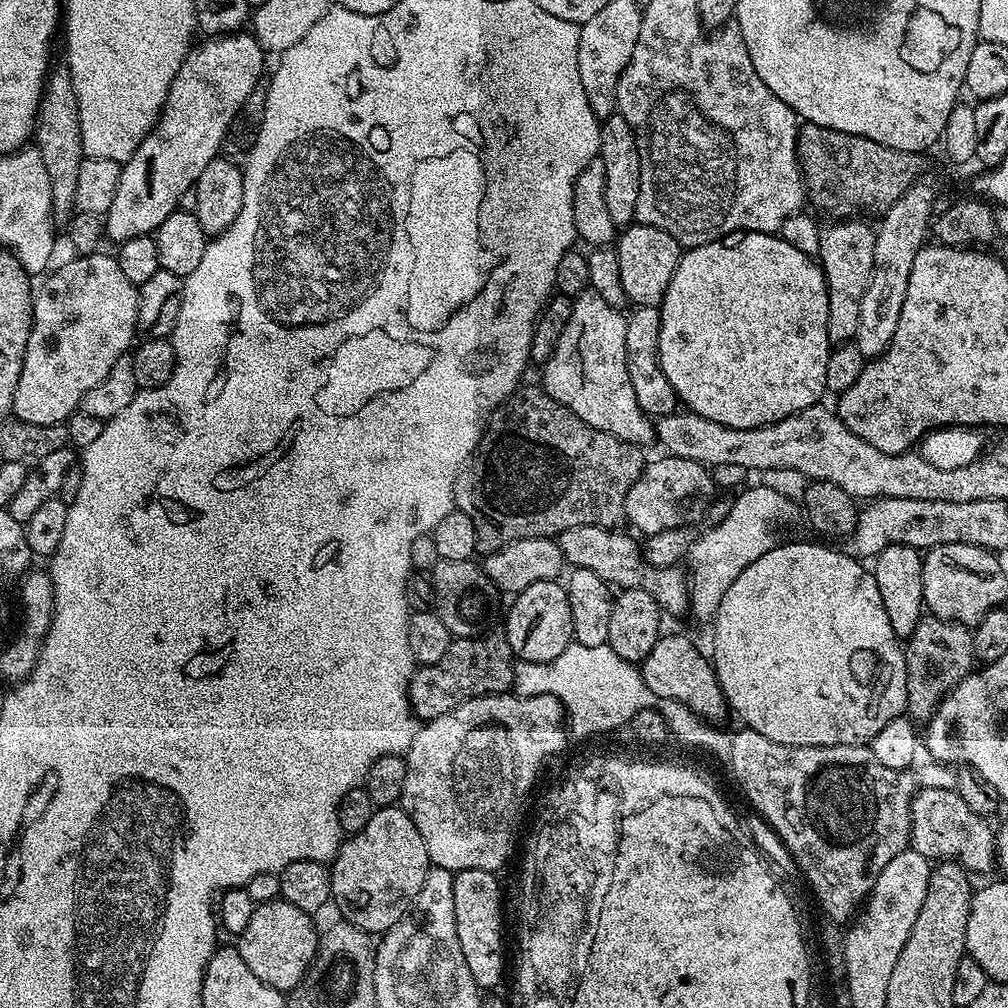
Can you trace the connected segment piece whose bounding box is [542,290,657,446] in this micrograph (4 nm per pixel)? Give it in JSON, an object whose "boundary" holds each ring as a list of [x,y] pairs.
{"boundary":[[[585,290],[572,302],[570,322],[566,322],[566,330],[562,330],[562,338],[558,338],[558,346],[554,346],[554,354],[543,365],[544,384],[542,390],[550,398],[554,398],[562,406],[566,406],[575,416],[582,418],[590,426],[600,428],[603,432],[625,440],[633,446],[645,446],[657,439],[653,421],[638,406],[638,398],[634,398],[634,382],[630,382],[630,370],[626,358],[626,326],[625,313],[620,313],[617,305],[606,302],[602,294]]]}

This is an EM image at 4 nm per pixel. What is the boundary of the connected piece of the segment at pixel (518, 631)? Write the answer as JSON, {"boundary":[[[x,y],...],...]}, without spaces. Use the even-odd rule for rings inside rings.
{"boundary":[[[559,579],[534,582],[534,586],[526,586],[526,590],[515,593],[513,600],[516,601],[508,612],[503,635],[517,661],[550,662],[573,643],[568,590]]]}

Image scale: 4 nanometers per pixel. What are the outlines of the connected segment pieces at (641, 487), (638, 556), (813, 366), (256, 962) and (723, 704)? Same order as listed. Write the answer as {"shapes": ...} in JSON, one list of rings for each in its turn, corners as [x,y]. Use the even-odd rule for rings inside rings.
{"shapes":[[[[671,454],[661,457],[661,460],[649,459],[645,463],[640,469],[640,477],[629,486],[624,495],[627,523],[632,523],[637,528],[637,533],[644,532],[645,537],[681,527],[687,521],[684,519],[687,518],[692,503],[710,495],[712,488],[714,489],[713,473],[705,465]]],[[[583,524],[574,526],[570,530],[560,533],[558,543],[565,561],[572,568],[586,568],[594,570],[598,578],[608,581],[609,585],[617,589],[641,588],[650,593],[656,603],[660,605],[665,613],[672,616],[680,616],[689,611],[690,608],[690,584],[679,572],[680,568],[655,568],[647,563],[641,545],[636,540],[635,535],[627,536],[620,530],[609,530],[603,524]]],[[[732,232],[721,240],[700,244],[681,255],[678,270],[670,278],[670,286],[660,301],[660,368],[666,374],[670,386],[675,390],[679,403],[689,412],[695,412],[710,422],[722,422],[731,428],[761,428],[778,422],[798,410],[821,403],[826,392],[826,362],[830,351],[828,338],[828,283],[824,280],[824,269],[813,257],[802,254],[798,246],[792,246],[784,237],[770,232]]],[[[283,898],[258,904],[254,914],[250,914],[246,930],[242,930],[238,937],[242,962],[250,966],[254,978],[285,994],[297,988],[307,976],[308,968],[316,957],[316,948],[320,944],[318,928],[316,932],[312,920],[309,913],[298,910],[298,906],[290,906],[290,902]]],[[[661,635],[654,650],[650,650],[650,654],[642,661],[642,675],[653,697],[684,704],[705,722],[720,722],[716,720],[729,715],[730,705],[724,698],[711,659],[705,653],[703,656],[688,636]]]]}

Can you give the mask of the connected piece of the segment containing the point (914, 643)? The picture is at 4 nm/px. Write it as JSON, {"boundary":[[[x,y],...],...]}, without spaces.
{"boundary":[[[925,614],[921,616],[914,634],[907,637],[904,661],[908,691],[907,715],[916,722],[931,721],[952,689],[957,688],[974,671],[972,632],[963,624]]]}

